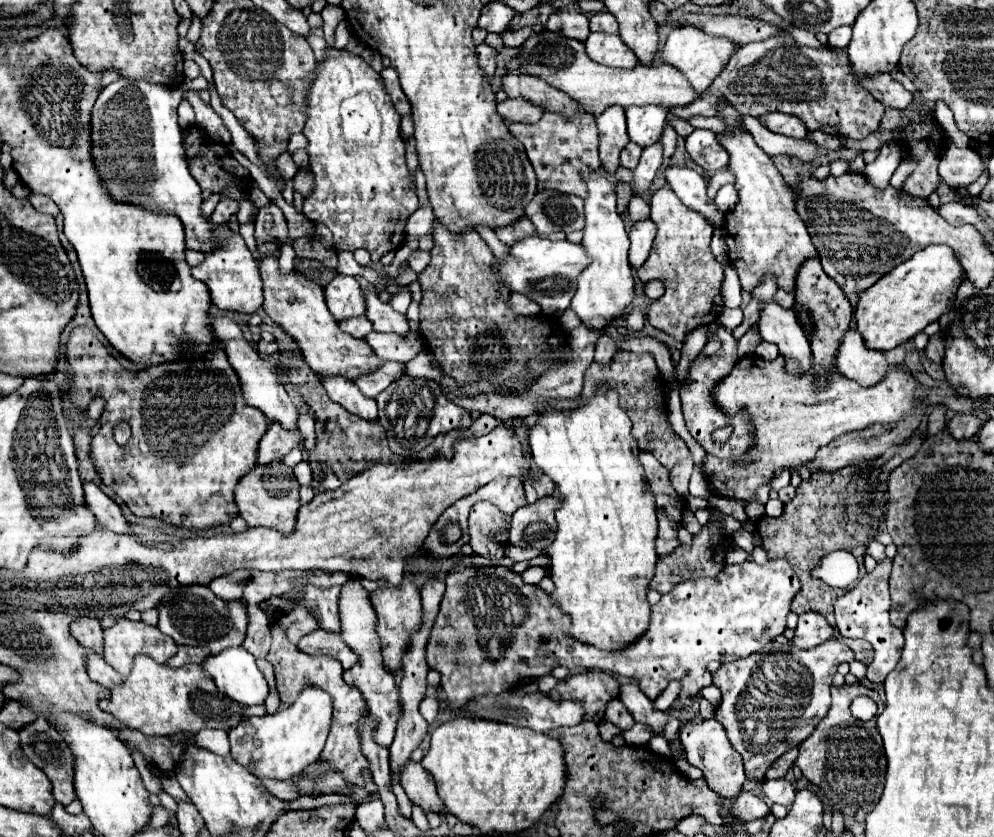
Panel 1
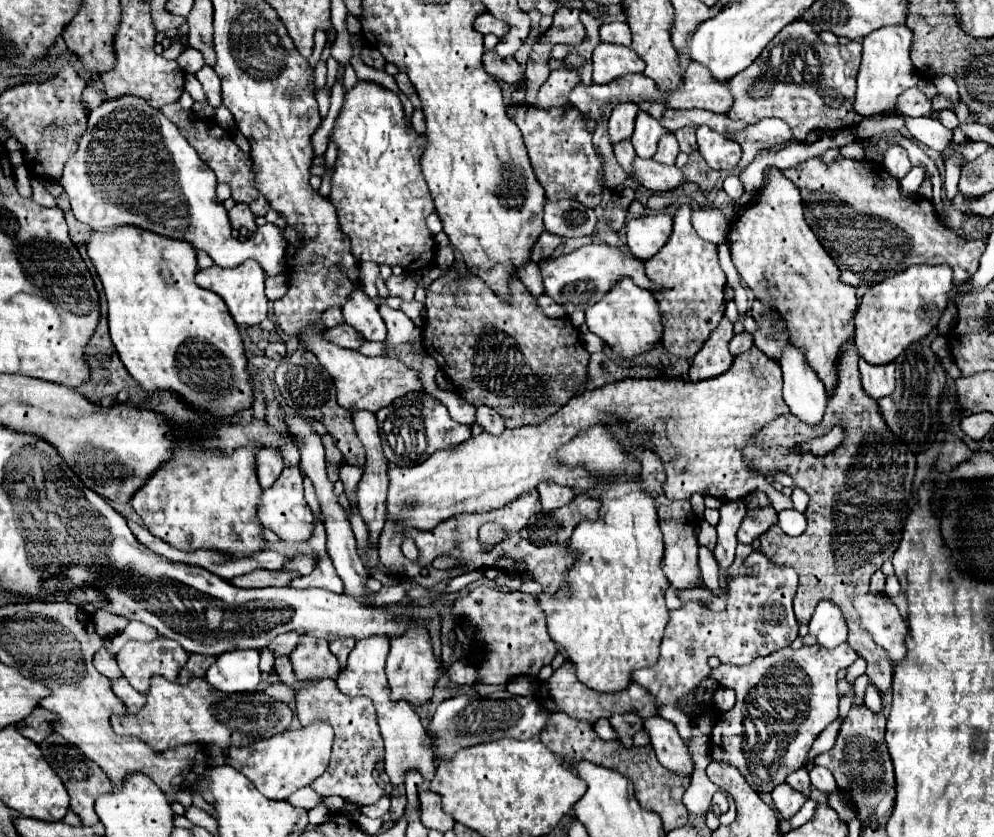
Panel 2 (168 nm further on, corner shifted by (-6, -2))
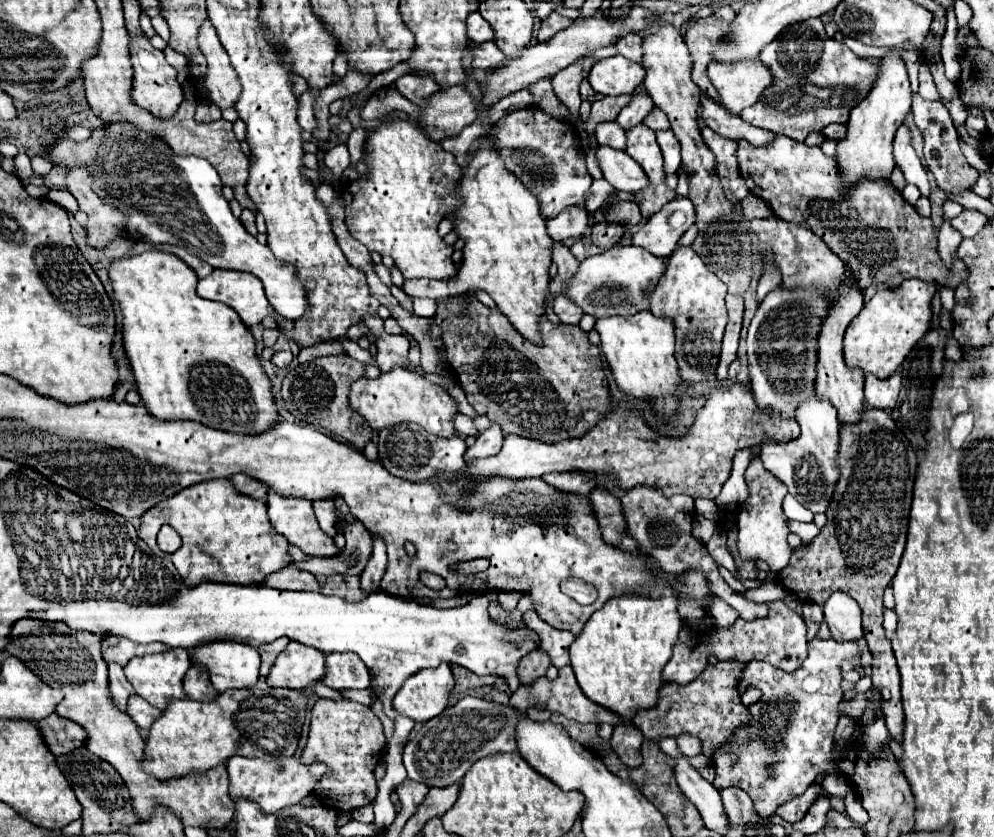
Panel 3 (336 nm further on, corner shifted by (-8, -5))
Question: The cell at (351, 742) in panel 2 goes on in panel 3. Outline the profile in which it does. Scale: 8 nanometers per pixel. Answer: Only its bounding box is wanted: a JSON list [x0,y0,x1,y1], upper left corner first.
[302,699,384,811]

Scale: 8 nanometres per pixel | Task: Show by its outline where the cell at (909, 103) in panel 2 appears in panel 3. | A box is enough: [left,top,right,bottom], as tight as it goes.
[912,93,978,193]

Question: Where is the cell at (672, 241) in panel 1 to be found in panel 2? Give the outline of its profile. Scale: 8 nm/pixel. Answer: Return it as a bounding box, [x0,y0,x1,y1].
[646,206,726,360]

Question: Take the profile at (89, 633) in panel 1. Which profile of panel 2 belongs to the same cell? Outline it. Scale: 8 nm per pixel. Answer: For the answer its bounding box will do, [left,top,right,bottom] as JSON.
[94,650,122,680]

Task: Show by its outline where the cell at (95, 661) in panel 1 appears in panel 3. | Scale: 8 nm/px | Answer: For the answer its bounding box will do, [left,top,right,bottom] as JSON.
[128,695,162,731]

